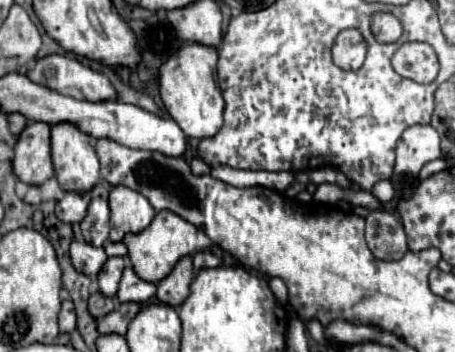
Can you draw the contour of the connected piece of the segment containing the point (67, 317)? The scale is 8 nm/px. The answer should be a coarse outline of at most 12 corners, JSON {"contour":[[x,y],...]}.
{"contour":[[63,299],[59,313],[59,331],[75,329],[75,307],[71,299]]}

